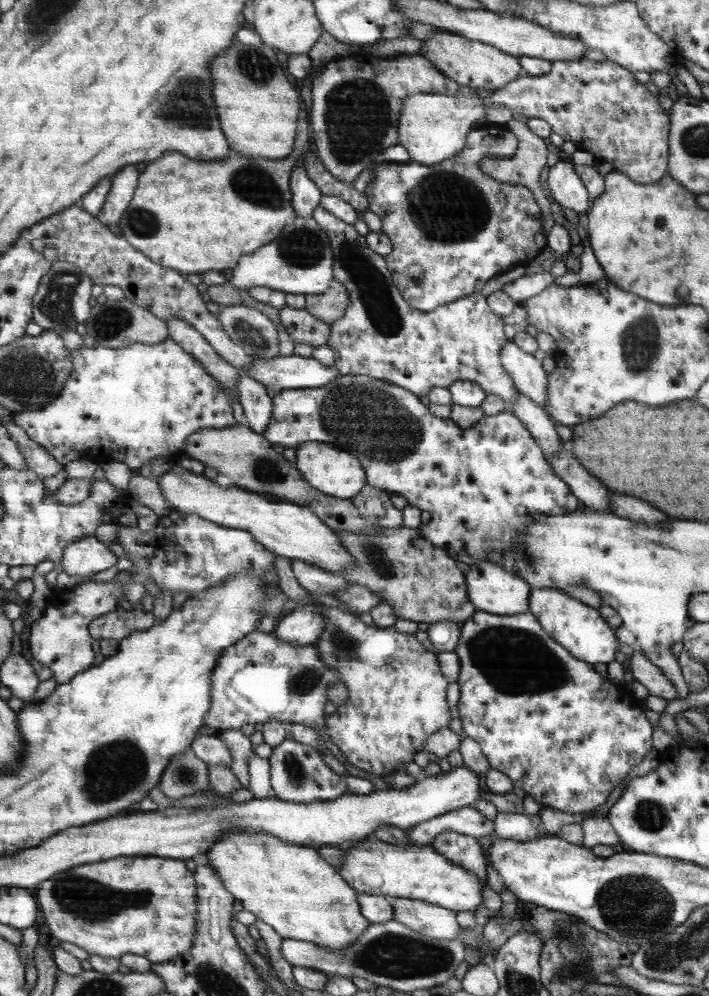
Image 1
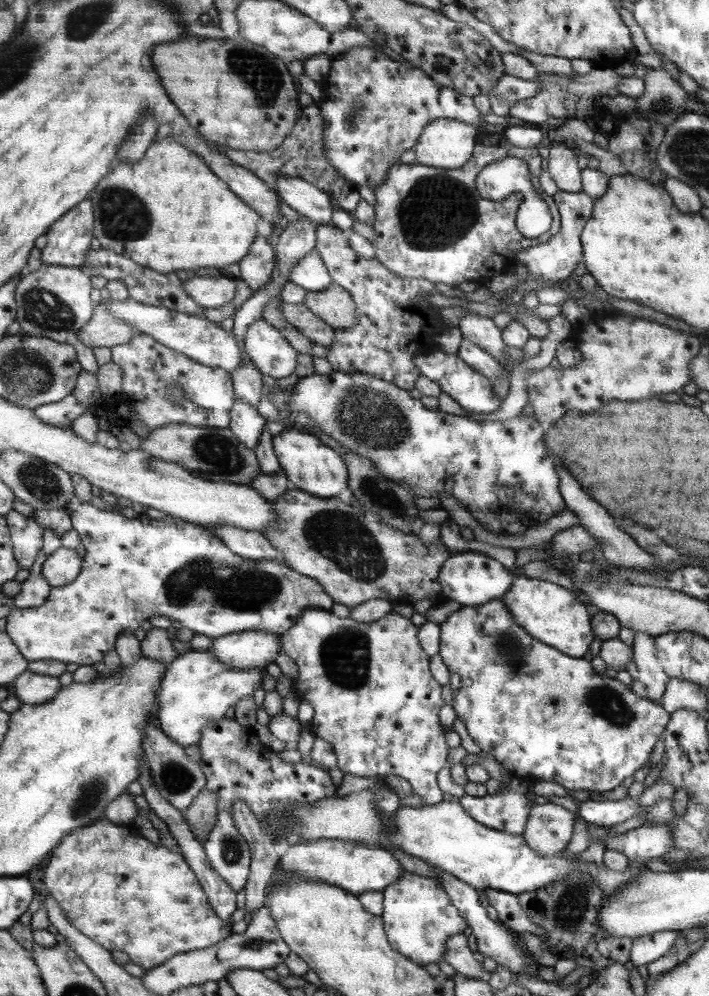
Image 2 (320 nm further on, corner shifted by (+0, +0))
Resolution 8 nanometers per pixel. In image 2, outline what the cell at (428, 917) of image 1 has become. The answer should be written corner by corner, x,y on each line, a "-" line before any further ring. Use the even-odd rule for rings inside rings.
463,932
448,938
447,948
444,950
443,963
455,970
457,976
465,979
484,980
482,964
473,959
472,943

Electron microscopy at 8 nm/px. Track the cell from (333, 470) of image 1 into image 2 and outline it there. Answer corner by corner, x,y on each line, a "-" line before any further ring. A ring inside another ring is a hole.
286,429
271,437
271,447
291,487
317,498
331,498
348,486
348,469
344,459
321,444
317,437
301,430

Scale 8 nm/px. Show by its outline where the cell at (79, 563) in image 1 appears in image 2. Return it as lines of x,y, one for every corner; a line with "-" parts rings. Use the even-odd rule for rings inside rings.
61,546
48,555
42,573
53,589
66,587
81,574
83,565
84,558
81,558
75,550

